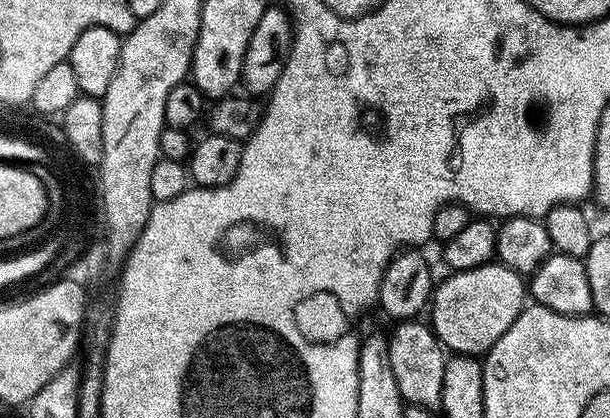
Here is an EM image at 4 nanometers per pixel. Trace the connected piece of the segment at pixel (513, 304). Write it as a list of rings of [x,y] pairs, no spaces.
[[[499,261],[482,267],[454,271],[436,284],[431,296],[431,326],[438,343],[455,355],[484,356],[511,329],[515,317],[527,306],[527,283],[517,271]]]

